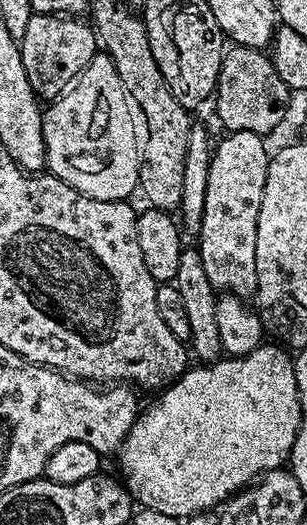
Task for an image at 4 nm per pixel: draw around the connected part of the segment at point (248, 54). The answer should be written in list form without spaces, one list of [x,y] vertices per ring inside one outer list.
[[[235,44],[225,49],[214,93],[216,114],[225,131],[241,130],[263,136],[289,113],[288,97],[288,86],[282,84],[282,76],[278,76],[271,57],[264,50]]]

